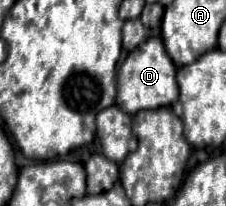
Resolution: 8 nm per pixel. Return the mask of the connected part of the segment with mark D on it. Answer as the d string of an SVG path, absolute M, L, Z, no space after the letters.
M151 37L141 47L133 49L125 63L119 67L117 73L117 101L115 105L121 107L121 111L135 115L143 109L157 109L157 107L169 107L173 101L177 101L177 81L175 81L175 65L169 59L165 45L159 37Z

